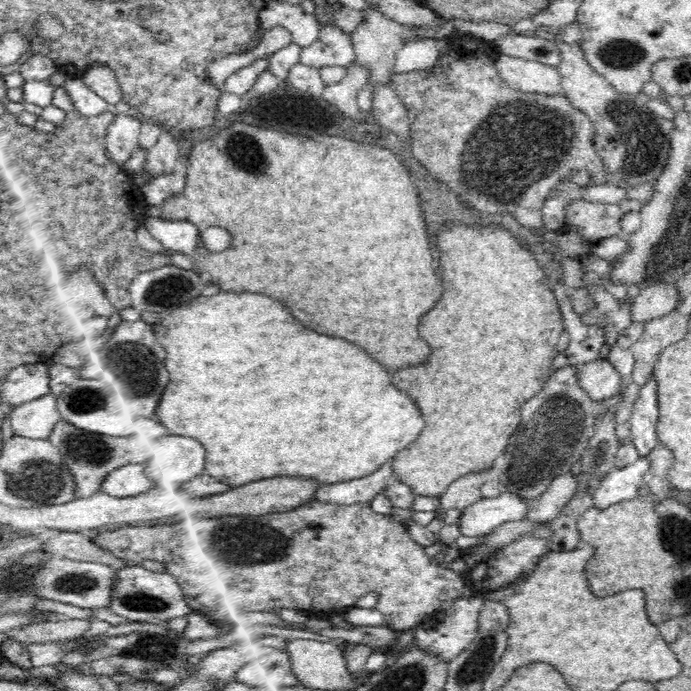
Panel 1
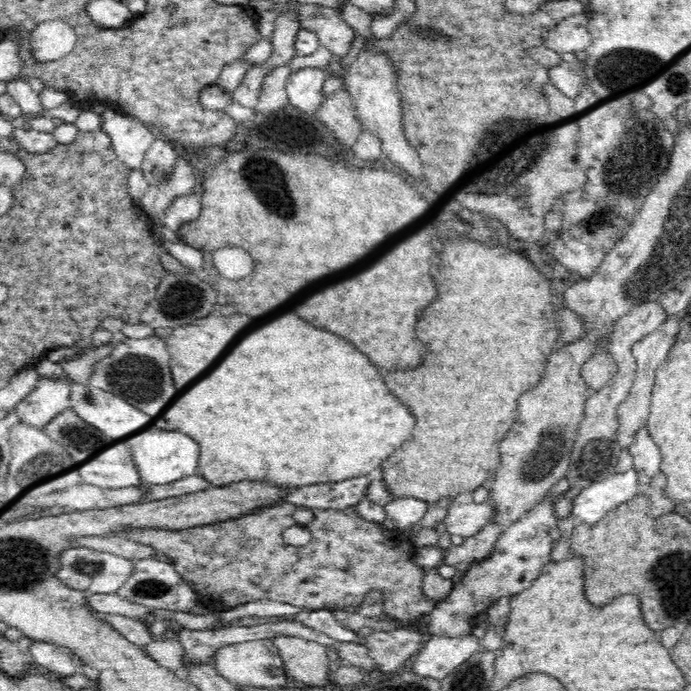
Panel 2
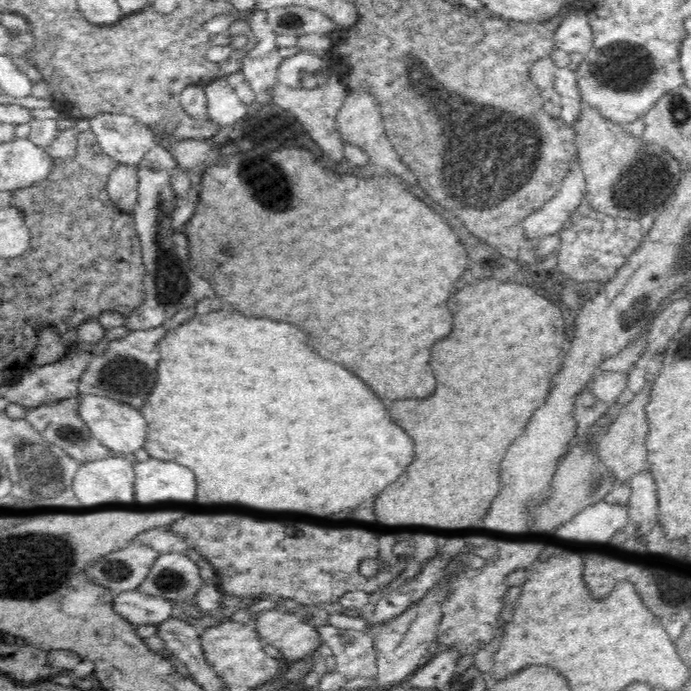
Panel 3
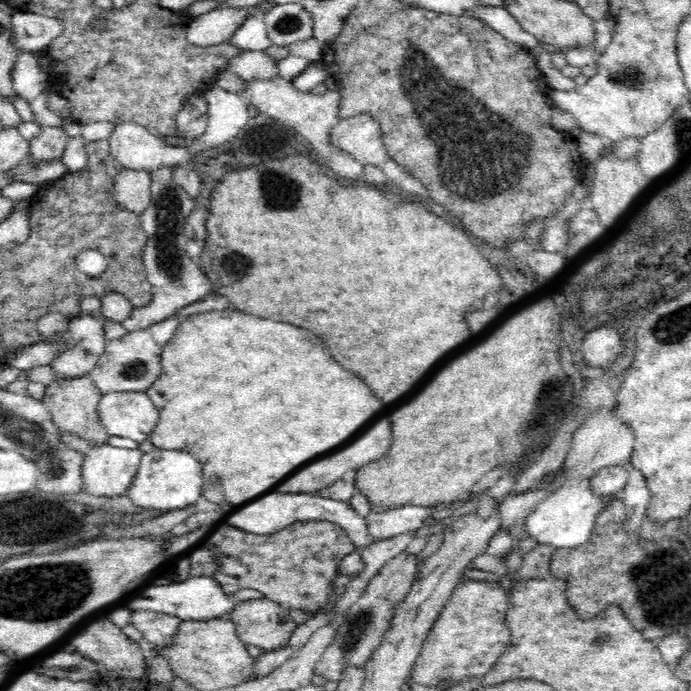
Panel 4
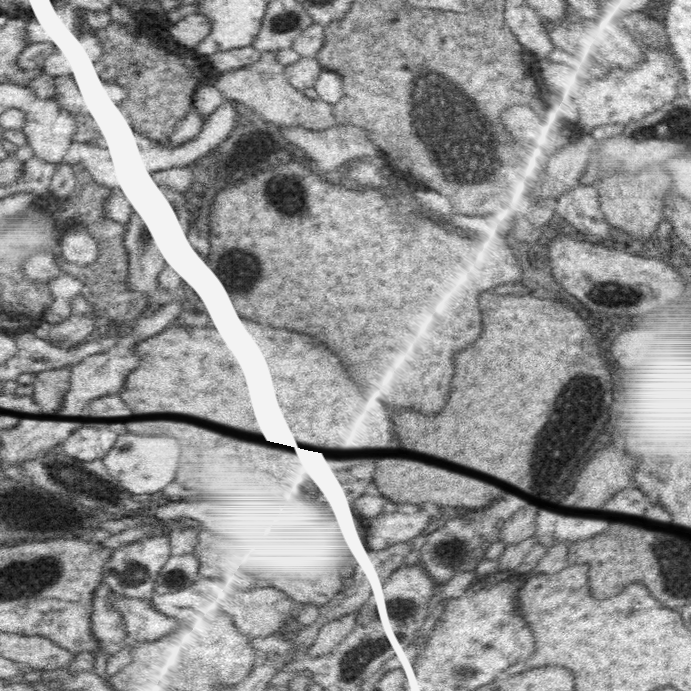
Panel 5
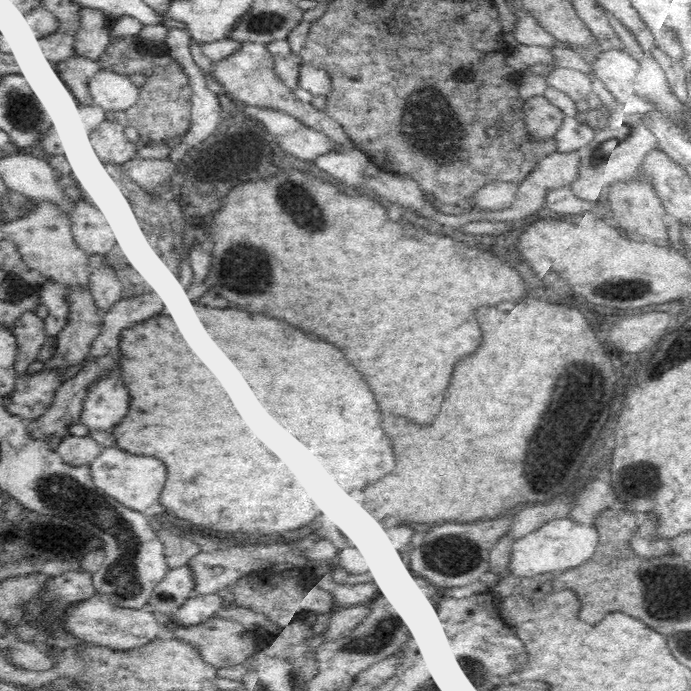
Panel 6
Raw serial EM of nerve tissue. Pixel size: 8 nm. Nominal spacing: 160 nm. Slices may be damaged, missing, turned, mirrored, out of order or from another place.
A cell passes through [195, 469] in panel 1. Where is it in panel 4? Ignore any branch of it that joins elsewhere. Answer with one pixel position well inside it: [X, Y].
[166, 480]

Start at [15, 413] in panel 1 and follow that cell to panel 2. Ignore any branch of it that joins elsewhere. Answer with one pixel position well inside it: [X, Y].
[52, 395]

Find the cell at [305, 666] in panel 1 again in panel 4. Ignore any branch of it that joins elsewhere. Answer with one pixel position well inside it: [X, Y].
[261, 622]

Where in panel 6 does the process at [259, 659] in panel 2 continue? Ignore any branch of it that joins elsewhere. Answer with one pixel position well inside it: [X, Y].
[139, 686]

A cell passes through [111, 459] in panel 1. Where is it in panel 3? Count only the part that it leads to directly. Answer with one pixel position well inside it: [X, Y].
[59, 422]

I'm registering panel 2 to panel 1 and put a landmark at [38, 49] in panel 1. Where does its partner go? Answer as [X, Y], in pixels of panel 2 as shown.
[44, 59]

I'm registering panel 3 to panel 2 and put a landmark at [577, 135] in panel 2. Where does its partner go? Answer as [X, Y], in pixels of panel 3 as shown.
[584, 150]

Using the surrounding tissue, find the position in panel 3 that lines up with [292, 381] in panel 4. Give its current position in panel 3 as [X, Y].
[284, 388]

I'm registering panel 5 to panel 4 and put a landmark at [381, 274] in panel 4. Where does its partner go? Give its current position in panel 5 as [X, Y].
[385, 266]

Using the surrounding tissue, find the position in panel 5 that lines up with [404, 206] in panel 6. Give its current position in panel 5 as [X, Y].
[407, 209]

